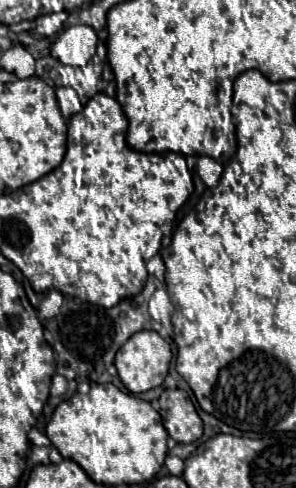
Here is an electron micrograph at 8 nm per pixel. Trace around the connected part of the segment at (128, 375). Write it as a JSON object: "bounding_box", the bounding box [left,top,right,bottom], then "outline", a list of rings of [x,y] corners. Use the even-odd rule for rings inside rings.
{"bounding_box":[115,330,171,394],"outline":[[[141,330],[137,334],[133,334],[117,352],[115,356],[115,366],[119,372],[119,378],[123,382],[123,386],[131,392],[131,394],[141,394],[147,390],[153,390],[157,386],[163,384],[167,370],[169,370],[169,362],[171,362],[171,346],[167,340],[163,340],[155,330]]]}

